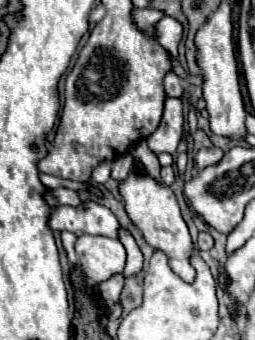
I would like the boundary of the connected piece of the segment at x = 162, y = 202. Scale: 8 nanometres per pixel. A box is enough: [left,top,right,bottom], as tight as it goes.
[119,170,195,282]

